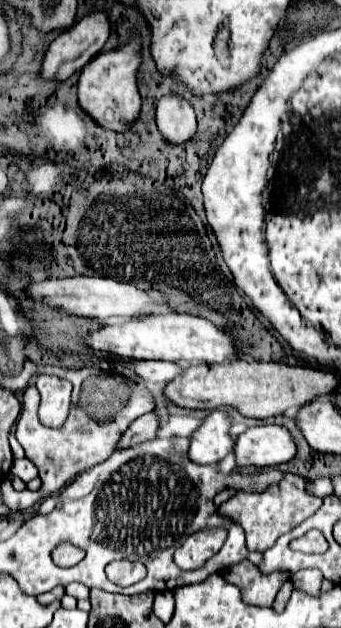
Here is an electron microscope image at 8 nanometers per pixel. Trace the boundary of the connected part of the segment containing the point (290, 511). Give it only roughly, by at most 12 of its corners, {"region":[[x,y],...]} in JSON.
{"region":[[284,474],[262,494],[236,492],[218,512],[264,552],[306,520],[320,498]]}

